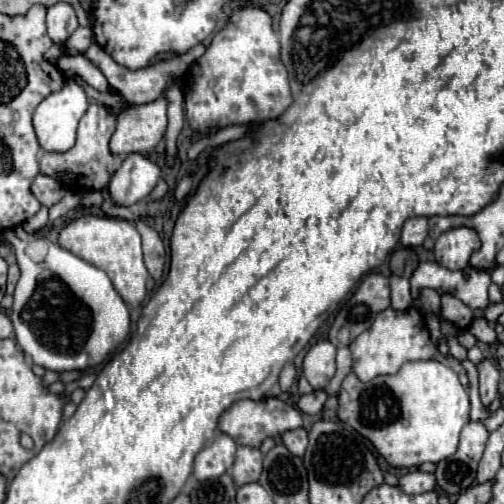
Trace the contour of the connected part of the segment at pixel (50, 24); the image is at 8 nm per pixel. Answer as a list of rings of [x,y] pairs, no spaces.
[[[57,3],[55,7],[47,9],[47,33],[53,43],[63,45],[69,35],[79,27],[75,9],[67,3]]]

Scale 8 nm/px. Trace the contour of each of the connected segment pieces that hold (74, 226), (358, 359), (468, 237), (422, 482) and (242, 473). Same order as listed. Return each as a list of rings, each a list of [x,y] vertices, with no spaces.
[[[83,215],[75,221],[71,221],[61,233],[59,233],[59,245],[73,255],[81,257],[83,261],[107,271],[111,275],[111,283],[115,283],[115,289],[119,295],[123,295],[123,301],[129,307],[139,307],[147,295],[145,283],[147,283],[147,267],[143,263],[143,251],[141,251],[141,237],[139,231],[131,221],[125,219],[109,219],[109,217],[95,217],[95,215]]]
[[[409,307],[407,311],[381,311],[373,325],[363,331],[363,335],[359,335],[349,347],[353,355],[353,373],[363,381],[373,379],[375,375],[393,375],[407,361],[433,359],[437,353],[437,347],[431,343],[429,331],[425,327],[423,313],[415,307]]]
[[[459,227],[459,229],[445,231],[435,241],[433,255],[441,267],[449,271],[459,271],[469,265],[469,257],[475,249],[479,249],[477,233],[473,229]]]
[[[411,471],[399,479],[399,487],[409,495],[419,495],[435,489],[435,477],[423,471]]]
[[[237,447],[237,455],[235,455],[235,463],[231,469],[231,477],[235,479],[235,485],[247,485],[259,479],[261,475],[261,463],[263,463],[263,455],[259,449],[255,447]]]

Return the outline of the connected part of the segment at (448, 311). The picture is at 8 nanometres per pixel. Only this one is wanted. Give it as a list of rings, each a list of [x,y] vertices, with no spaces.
[[[443,295],[441,299],[441,319],[453,323],[457,329],[469,327],[473,321],[473,311],[457,297]]]

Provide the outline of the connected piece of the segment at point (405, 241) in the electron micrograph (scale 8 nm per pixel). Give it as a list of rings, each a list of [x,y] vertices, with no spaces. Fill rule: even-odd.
[[[425,217],[407,219],[403,223],[403,229],[401,229],[401,245],[403,247],[419,247],[419,245],[423,245],[423,241],[427,237],[427,231],[429,231],[429,225],[427,225]]]

